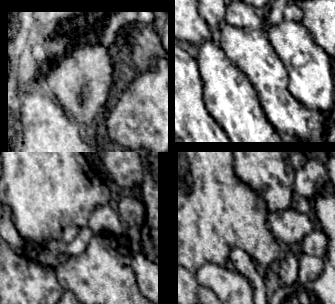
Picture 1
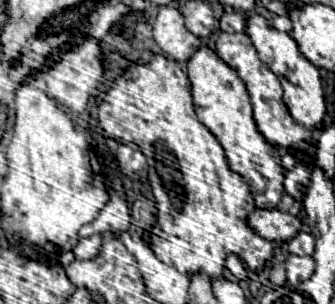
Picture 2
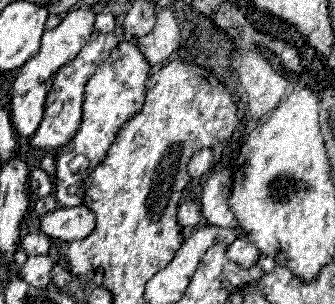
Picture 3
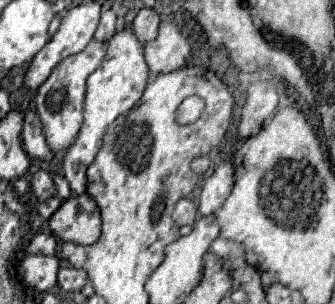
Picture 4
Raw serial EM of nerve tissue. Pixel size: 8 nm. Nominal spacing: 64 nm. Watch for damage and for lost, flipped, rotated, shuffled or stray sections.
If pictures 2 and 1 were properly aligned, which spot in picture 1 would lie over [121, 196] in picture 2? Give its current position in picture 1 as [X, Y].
[111, 196]

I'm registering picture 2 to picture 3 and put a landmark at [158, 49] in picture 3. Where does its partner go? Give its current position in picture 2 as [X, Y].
[176, 49]

